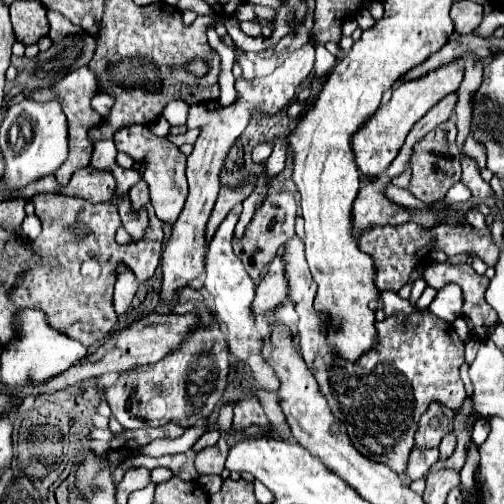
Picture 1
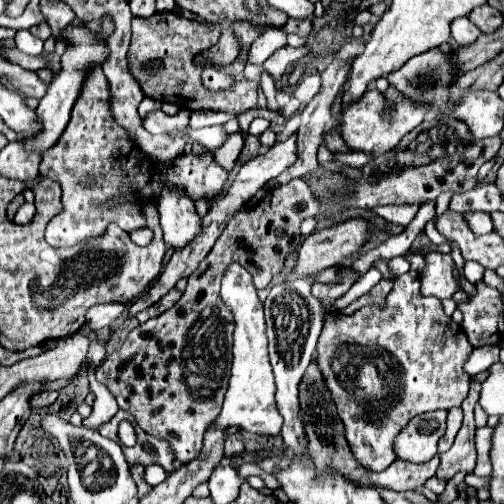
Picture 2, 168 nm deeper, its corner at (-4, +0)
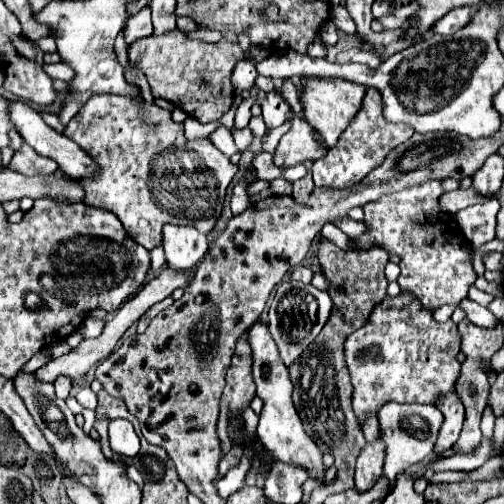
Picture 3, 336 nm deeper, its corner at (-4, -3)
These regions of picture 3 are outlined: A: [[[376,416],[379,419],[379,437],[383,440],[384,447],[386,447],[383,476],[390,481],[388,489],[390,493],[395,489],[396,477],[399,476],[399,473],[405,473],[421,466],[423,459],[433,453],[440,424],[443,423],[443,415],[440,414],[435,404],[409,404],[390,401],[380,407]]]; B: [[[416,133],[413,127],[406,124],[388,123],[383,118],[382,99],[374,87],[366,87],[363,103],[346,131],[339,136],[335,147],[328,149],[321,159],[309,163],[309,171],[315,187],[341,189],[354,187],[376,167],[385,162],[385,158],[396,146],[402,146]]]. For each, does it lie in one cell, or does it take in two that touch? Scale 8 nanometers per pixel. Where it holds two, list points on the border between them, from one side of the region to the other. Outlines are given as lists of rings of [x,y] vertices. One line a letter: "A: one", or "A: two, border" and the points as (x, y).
A: one
B: one

